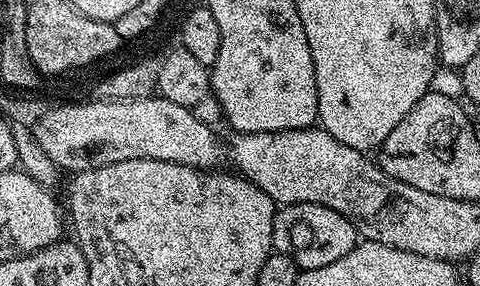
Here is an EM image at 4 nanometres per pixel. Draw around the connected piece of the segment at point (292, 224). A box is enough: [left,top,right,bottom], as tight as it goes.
[272,204,360,270]

